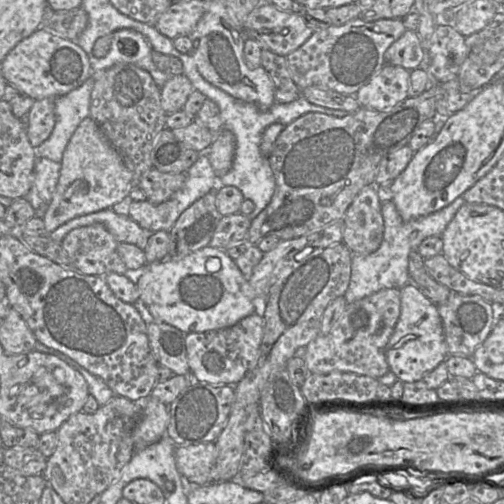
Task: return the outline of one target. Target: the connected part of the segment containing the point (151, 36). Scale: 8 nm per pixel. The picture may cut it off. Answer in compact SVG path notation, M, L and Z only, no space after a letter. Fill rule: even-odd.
M137 21L137 24L149 28L142 33L118 33L111 36L111 47L103 57L90 56L89 62L92 71L103 71L115 64L128 63L146 70L159 88L172 77L162 72L153 61L153 53L179 57L187 56L178 51L173 40L161 34L154 25Z

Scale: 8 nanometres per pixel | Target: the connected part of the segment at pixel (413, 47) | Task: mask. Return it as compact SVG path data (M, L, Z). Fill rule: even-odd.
M406 30L385 52L386 64L401 66L409 71L419 68L424 49L417 31Z

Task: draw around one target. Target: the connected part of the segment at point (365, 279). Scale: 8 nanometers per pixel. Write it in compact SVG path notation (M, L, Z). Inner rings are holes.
M458 197L452 203L436 212L405 222L392 201L382 202L383 240L379 248L370 254L353 254L350 282L343 296L346 302L355 302L386 288L400 289L410 283L408 272L410 254L417 252L419 245L427 237L440 236L464 203L466 203L464 198Z

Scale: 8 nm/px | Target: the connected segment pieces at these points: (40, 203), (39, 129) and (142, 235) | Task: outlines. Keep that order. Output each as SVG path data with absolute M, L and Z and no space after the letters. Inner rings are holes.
M36 158L34 179L29 193L24 197L32 207L46 209L56 189L61 163L48 158Z
M43 98L36 100L31 107L26 120L22 120L26 126L30 144L36 148L41 145L53 131L56 123L55 98Z
M109 208L75 217L46 235L54 242L61 243L64 237L74 228L93 224L103 225L118 243L133 244L141 249L146 247L149 237L153 234L143 229L129 216L116 214L112 208Z

